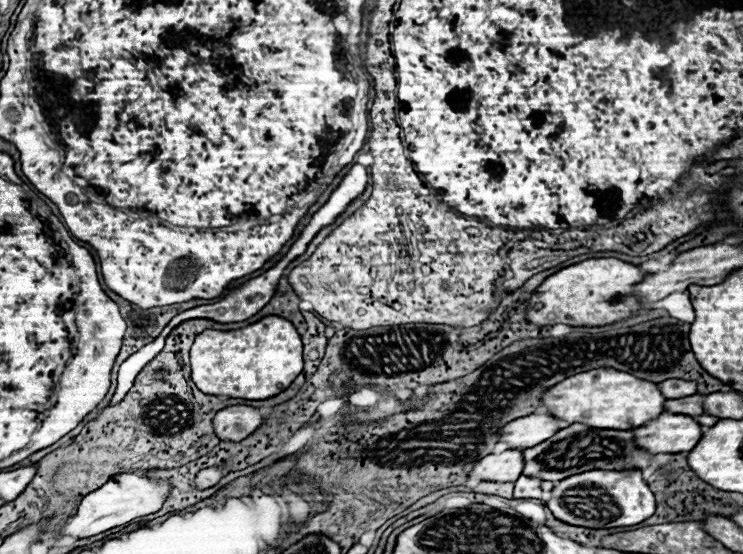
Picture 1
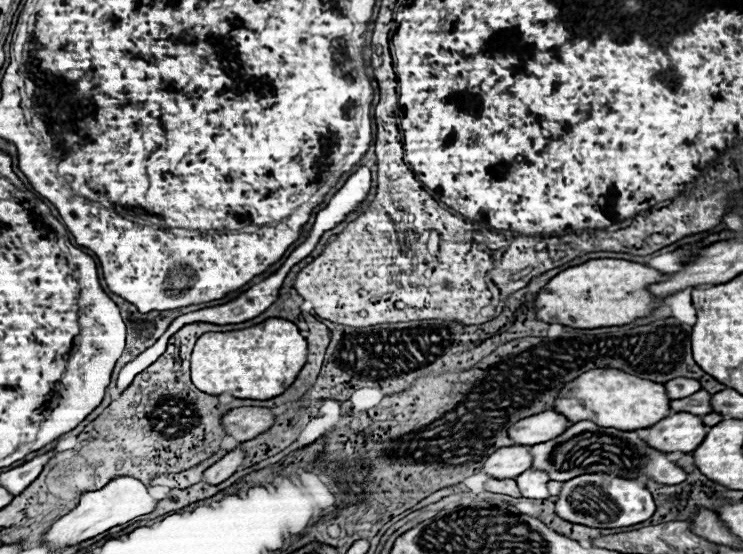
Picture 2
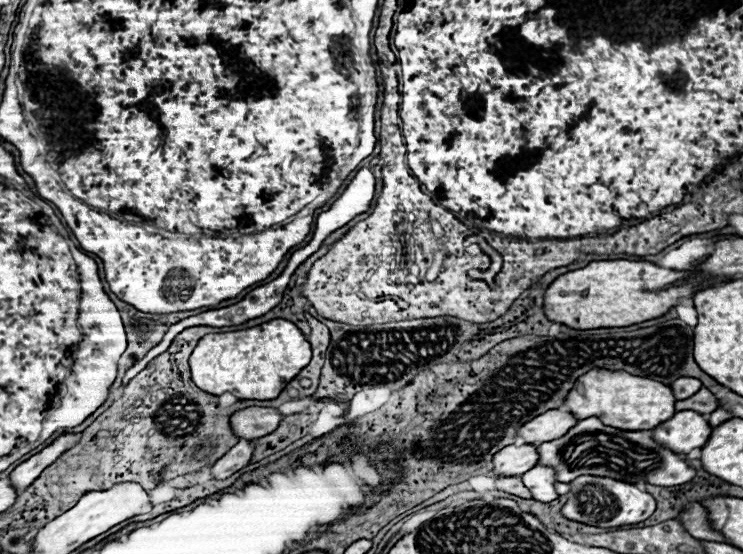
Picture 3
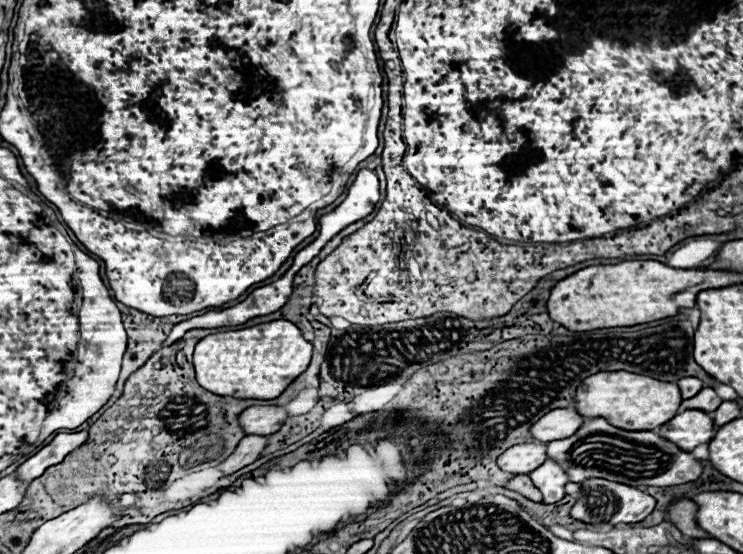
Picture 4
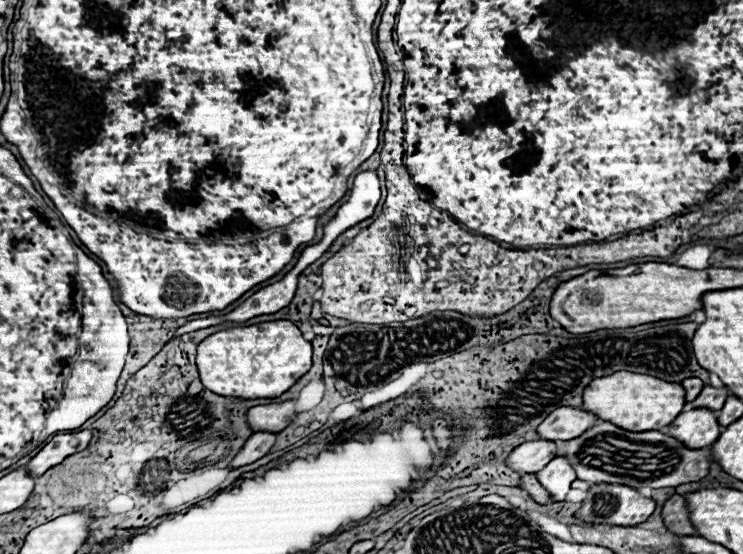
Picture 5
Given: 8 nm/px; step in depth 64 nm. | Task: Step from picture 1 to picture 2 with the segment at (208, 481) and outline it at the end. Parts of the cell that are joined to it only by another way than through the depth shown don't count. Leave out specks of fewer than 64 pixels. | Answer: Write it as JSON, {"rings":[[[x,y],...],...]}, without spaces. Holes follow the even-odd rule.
{"rings":[[[238,446],[234,450],[230,450],[226,456],[222,456],[216,464],[212,464],[206,472],[204,478],[208,484],[220,484],[226,478],[230,478],[244,462],[244,450]]]}

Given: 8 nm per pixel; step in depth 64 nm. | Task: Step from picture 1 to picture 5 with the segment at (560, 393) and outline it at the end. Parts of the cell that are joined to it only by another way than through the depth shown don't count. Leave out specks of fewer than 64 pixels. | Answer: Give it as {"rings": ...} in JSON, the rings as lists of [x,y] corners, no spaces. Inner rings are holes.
{"rings":[[[616,372],[604,378],[596,378],[586,386],[582,408],[600,414],[602,420],[612,422],[618,428],[630,432],[648,432],[670,426],[672,420],[682,412],[684,404],[686,404],[686,390],[678,382],[668,382],[662,378],[634,372]]]}

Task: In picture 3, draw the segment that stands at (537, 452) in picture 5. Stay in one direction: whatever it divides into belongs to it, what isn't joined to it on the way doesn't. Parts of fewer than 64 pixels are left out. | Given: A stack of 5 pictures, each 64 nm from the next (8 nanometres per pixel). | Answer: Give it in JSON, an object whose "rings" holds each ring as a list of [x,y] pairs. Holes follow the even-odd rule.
{"rings":[[[522,444],[522,446],[506,446],[492,458],[492,468],[500,476],[522,476],[524,472],[532,470],[540,460],[540,454],[534,444]]]}

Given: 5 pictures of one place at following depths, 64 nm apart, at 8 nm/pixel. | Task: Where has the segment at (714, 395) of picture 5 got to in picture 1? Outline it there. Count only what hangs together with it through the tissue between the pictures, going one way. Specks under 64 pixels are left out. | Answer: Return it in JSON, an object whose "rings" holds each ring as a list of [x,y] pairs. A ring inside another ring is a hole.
{"rings":[[[694,394],[694,396],[686,396],[686,398],[678,398],[678,400],[666,400],[666,410],[672,414],[692,414],[692,416],[700,416],[704,414],[704,406],[702,406],[702,394]]]}

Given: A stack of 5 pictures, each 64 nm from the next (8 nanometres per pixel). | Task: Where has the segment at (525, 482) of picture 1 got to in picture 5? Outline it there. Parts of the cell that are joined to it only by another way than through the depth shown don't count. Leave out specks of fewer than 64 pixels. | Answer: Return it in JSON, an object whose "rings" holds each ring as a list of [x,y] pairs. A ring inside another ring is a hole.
{"rings":[[[556,456],[548,462],[548,466],[544,466],[544,470],[536,472],[536,478],[552,494],[552,500],[560,502],[568,494],[570,484],[576,480],[576,470],[564,456]]]}

